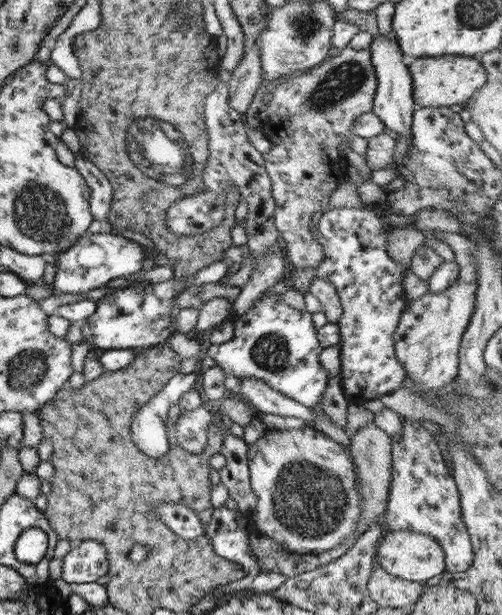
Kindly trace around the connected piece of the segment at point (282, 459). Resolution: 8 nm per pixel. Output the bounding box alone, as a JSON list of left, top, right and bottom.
[247,425,361,554]

